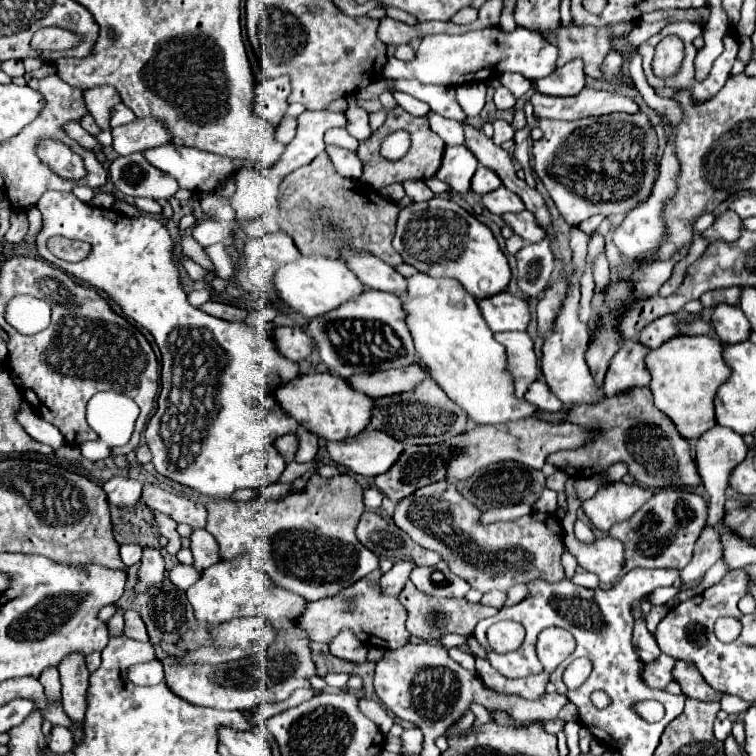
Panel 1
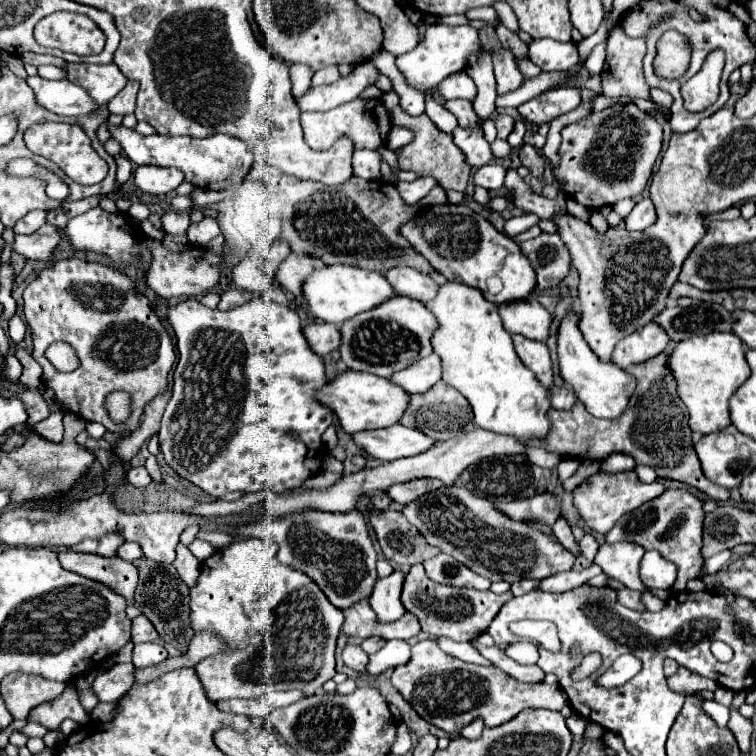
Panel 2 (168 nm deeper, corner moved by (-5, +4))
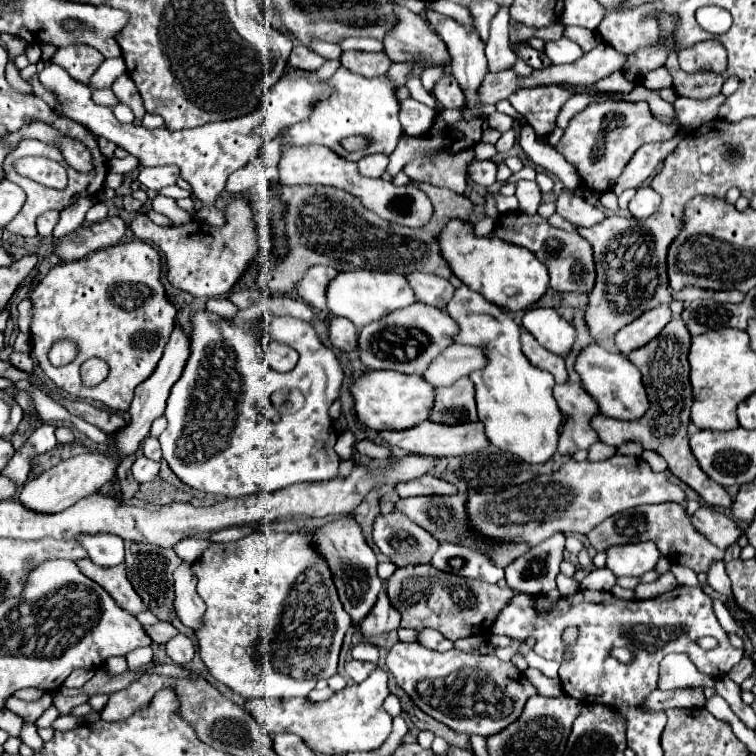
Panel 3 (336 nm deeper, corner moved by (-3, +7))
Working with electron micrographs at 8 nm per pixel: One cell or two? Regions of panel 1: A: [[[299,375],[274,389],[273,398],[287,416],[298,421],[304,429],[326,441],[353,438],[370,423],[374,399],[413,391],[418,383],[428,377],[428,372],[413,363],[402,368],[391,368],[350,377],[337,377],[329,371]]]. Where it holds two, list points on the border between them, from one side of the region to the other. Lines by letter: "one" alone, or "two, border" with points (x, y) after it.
A: two, border (345, 379), (351, 387), (364, 392), (373, 399)

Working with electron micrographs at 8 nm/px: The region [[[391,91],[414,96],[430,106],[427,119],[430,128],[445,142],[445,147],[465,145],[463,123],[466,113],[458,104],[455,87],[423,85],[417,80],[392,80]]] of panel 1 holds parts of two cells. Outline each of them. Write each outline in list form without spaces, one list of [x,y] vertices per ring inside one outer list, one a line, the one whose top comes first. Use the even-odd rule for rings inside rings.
[[[392,80],[391,91],[399,91],[414,96],[430,106],[431,111],[445,118],[465,123],[466,113],[458,104],[455,87],[423,85],[417,80]]]
[[[432,111],[428,113],[427,119],[429,120],[430,128],[433,132],[436,132],[438,137],[444,140],[445,147],[465,145],[463,123],[445,118],[445,116],[440,116]]]

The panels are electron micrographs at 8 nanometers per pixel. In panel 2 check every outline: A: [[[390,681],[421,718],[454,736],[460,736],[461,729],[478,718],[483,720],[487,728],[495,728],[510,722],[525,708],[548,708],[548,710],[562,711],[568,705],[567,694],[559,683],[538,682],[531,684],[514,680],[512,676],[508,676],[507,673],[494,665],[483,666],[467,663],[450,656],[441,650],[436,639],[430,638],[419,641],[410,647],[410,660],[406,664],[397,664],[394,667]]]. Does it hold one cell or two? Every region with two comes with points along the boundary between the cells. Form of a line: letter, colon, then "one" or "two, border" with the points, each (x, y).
A: one

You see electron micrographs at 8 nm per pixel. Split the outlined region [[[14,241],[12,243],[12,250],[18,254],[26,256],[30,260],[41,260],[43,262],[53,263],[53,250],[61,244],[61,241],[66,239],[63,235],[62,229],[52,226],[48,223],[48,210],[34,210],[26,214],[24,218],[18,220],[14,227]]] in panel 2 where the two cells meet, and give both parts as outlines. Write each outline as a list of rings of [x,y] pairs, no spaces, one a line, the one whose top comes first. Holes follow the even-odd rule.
[[[34,210],[18,220],[14,232],[16,235],[34,234],[46,224],[48,224],[48,210]]]
[[[51,224],[43,225],[42,228],[28,235],[15,235],[12,250],[26,256],[30,260],[41,260],[53,263],[53,250],[66,239],[62,229]]]

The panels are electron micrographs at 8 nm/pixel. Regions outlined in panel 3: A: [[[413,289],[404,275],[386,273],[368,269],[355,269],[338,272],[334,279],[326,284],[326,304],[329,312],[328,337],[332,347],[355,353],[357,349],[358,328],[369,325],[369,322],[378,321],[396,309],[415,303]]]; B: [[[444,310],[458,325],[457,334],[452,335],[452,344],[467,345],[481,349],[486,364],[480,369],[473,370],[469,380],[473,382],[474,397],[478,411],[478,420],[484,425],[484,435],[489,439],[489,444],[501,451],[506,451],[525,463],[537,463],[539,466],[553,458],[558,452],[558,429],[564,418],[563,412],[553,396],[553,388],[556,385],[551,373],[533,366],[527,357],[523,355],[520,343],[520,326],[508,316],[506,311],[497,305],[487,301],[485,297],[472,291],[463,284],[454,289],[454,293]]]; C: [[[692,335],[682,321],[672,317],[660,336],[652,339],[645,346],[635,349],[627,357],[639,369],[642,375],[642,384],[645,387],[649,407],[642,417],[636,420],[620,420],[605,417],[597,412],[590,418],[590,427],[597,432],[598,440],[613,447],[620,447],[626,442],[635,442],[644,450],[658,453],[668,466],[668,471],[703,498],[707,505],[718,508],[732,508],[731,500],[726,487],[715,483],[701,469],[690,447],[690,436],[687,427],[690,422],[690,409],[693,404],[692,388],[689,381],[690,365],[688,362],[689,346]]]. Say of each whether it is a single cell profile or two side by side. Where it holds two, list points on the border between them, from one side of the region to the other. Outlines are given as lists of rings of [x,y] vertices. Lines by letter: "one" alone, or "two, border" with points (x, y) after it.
A: two, border (329, 317), (332, 315), (342, 316), (358, 327)
B: one
C: one

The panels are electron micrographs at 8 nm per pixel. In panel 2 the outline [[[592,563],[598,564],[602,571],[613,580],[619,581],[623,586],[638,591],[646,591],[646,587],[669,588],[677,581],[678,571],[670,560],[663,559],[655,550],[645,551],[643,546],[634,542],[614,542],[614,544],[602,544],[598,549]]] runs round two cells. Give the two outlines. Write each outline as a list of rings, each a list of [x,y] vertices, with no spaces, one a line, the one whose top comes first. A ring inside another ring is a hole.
[[[634,542],[605,543],[598,549],[592,563],[598,564],[609,578],[642,593],[646,591],[640,579],[640,562],[644,554],[645,548]]]
[[[655,550],[646,551],[640,562],[640,579],[645,587],[672,589],[677,577],[675,564]]]

